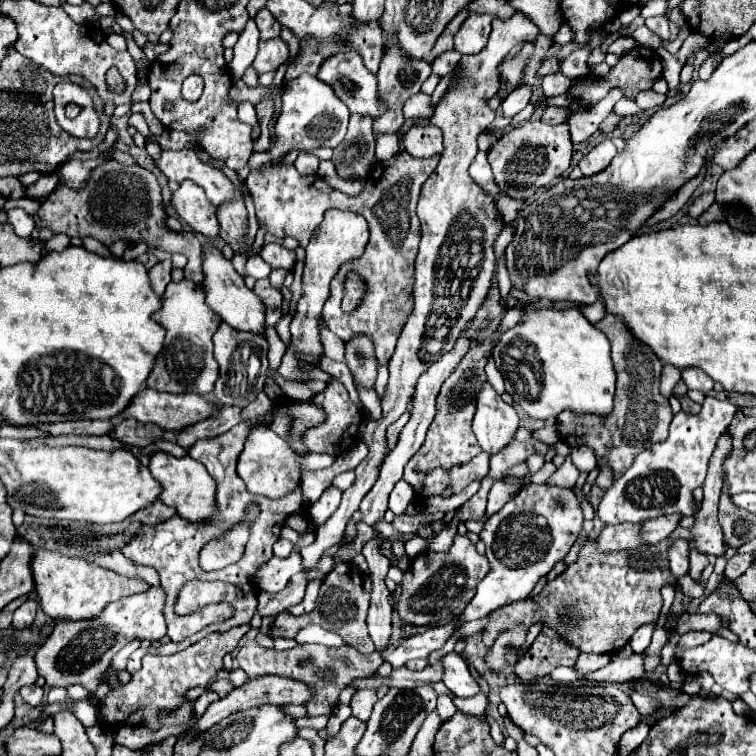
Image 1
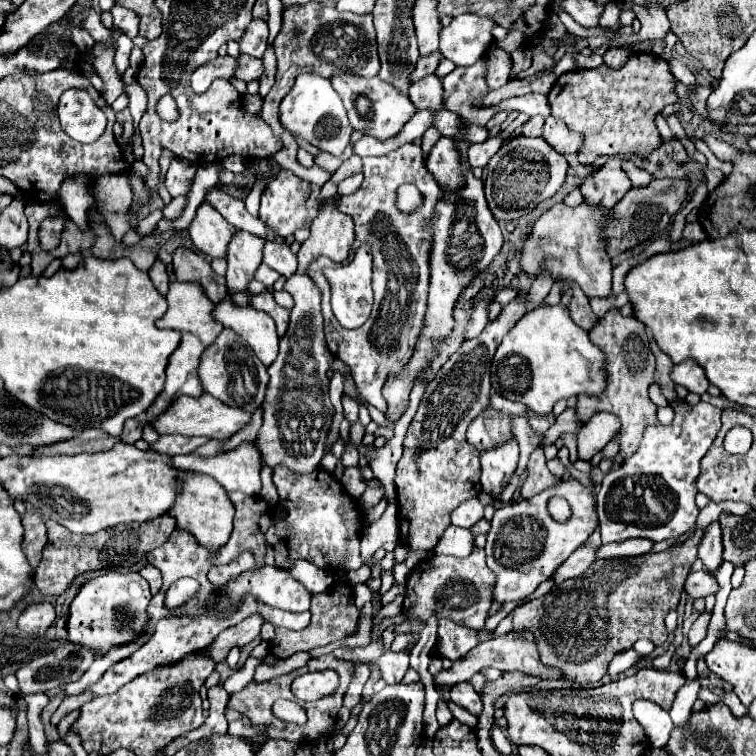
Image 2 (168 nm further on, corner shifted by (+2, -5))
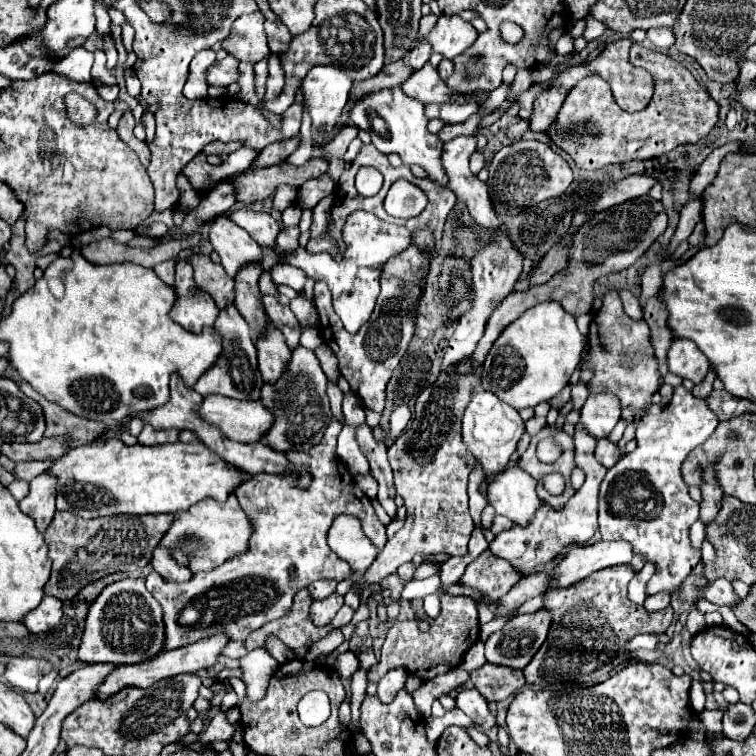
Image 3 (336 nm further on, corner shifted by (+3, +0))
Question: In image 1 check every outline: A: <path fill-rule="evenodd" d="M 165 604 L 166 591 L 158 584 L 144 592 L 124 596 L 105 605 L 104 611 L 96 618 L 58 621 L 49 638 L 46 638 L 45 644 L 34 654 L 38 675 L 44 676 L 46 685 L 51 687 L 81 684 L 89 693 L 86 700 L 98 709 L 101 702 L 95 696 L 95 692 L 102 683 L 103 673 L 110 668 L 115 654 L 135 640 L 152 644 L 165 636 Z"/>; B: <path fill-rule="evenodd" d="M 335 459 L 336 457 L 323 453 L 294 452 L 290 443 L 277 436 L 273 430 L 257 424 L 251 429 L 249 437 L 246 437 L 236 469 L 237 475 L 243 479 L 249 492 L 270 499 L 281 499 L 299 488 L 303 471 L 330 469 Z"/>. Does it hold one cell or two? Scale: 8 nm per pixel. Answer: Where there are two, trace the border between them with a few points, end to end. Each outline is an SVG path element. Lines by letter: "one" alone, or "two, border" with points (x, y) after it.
A: one
B: one

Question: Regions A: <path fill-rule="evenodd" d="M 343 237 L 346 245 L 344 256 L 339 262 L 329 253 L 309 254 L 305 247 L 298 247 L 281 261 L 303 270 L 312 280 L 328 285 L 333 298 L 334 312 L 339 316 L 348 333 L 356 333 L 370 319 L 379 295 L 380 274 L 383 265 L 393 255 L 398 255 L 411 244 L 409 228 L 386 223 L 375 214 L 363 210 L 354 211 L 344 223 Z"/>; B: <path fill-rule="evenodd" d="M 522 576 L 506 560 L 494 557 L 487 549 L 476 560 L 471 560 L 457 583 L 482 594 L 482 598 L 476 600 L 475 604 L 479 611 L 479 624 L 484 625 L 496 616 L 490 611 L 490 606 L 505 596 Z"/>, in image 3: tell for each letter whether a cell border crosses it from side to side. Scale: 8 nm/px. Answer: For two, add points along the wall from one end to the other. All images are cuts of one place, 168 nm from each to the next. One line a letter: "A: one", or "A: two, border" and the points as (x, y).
A: one
B: one

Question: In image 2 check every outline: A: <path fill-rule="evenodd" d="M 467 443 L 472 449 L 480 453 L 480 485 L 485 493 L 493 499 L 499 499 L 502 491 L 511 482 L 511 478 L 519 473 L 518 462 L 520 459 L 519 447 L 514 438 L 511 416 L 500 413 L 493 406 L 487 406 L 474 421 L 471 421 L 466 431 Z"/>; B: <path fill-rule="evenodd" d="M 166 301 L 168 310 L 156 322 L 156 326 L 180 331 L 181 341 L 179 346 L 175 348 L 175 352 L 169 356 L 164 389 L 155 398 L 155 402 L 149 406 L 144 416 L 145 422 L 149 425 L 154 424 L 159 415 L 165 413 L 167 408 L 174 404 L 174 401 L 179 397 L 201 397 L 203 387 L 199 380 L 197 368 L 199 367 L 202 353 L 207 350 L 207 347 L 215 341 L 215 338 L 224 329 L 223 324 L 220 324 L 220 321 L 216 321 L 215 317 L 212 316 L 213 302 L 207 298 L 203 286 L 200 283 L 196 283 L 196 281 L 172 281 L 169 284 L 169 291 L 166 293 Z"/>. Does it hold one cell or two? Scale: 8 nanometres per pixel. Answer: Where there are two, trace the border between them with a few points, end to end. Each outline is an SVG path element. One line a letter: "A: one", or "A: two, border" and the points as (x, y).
A: two, border (514, 438), (497, 446), (480, 453)
B: one

